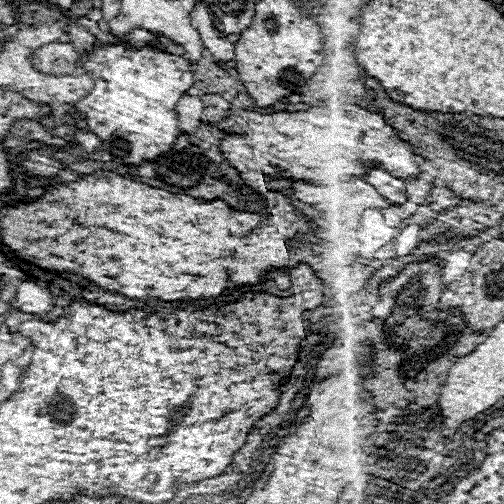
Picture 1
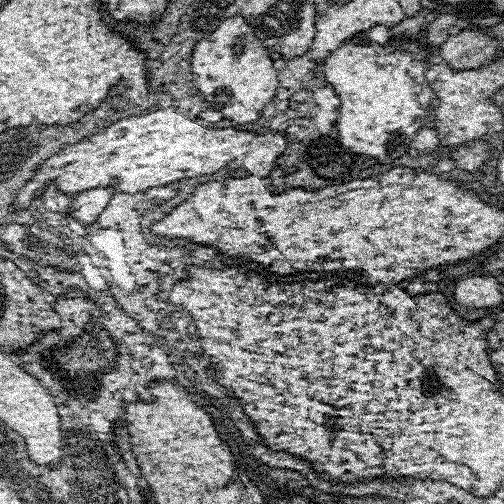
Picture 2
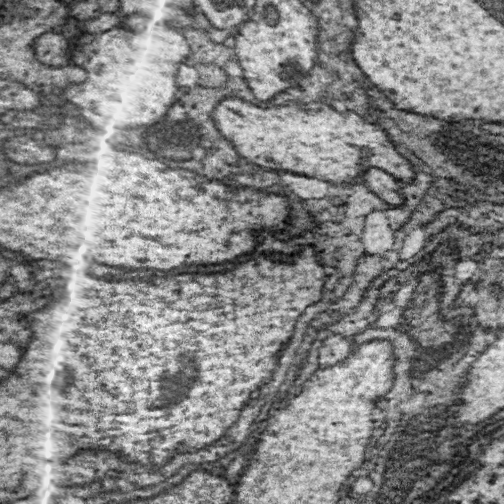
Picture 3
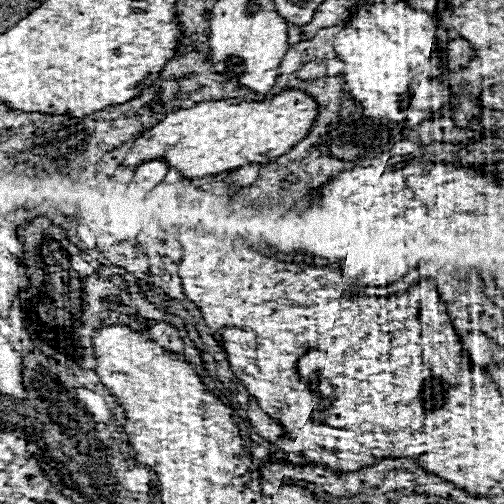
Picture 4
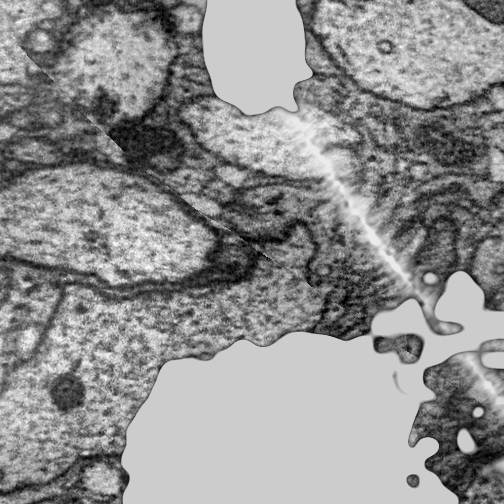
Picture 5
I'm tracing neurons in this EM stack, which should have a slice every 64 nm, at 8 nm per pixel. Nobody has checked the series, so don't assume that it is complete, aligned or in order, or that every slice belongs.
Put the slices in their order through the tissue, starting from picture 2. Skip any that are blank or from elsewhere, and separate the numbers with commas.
2, 1, 3, 4, 5

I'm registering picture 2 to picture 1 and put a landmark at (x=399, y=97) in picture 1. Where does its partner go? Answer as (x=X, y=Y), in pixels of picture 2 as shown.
(x=89, y=106)

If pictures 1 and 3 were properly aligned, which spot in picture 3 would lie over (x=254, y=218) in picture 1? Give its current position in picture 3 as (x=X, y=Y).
(x=253, y=190)

